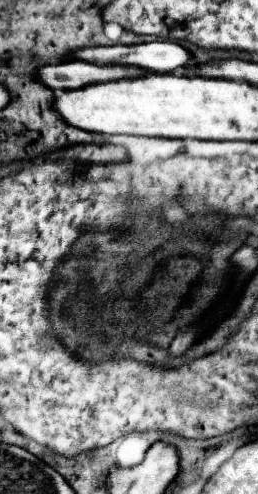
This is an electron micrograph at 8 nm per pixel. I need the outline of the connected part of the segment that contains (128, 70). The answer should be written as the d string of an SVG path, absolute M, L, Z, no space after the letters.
M71 60L57 66L45 66L37 70L37 80L49 86L51 90L77 90L97 82L123 80L123 78L141 78L149 74L147 70L135 70L135 66L99 66L85 60Z

